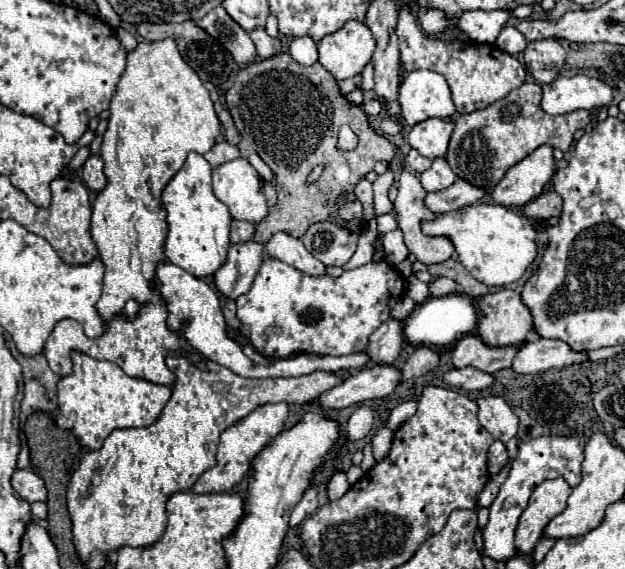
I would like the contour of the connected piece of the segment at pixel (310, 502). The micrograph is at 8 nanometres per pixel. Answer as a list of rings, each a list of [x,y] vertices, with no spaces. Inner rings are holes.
[[[309,487],[305,491],[301,501],[291,511],[289,526],[294,527],[299,525],[304,520],[307,514],[308,516],[312,515],[313,513],[315,513],[317,508],[317,491],[314,488]]]

